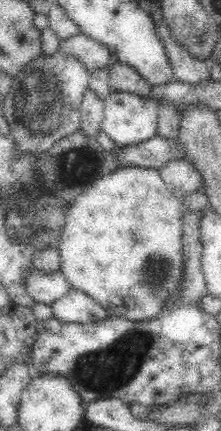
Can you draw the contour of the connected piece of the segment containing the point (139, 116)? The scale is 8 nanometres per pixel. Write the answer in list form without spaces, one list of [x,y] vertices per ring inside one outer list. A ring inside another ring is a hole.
[[[111,92],[104,99],[102,131],[114,141],[118,147],[137,145],[158,135],[159,105],[150,97],[141,97],[133,93]]]

